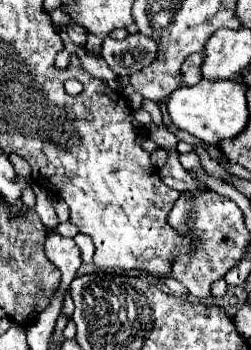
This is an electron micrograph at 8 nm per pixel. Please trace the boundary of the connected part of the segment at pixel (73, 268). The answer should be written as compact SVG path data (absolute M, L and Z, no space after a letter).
M49 234L45 240L45 256L61 270L61 284L59 290L67 290L71 280L81 266L81 250L73 242L73 238L63 238L59 234Z

